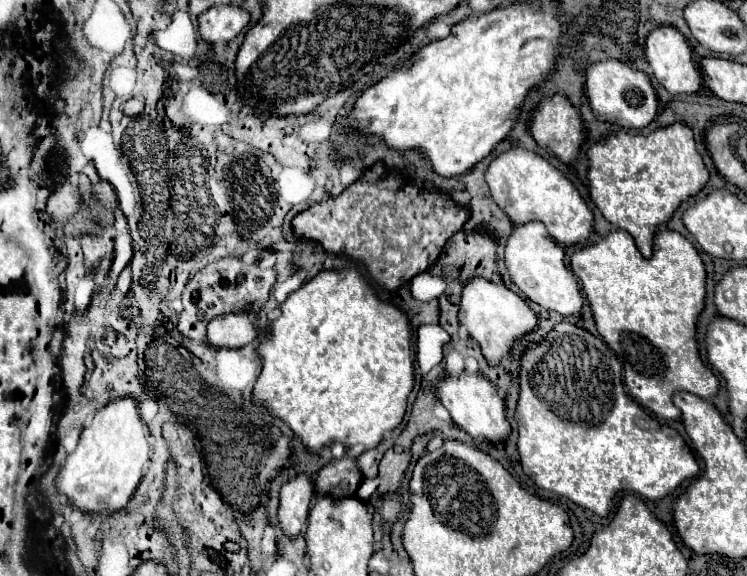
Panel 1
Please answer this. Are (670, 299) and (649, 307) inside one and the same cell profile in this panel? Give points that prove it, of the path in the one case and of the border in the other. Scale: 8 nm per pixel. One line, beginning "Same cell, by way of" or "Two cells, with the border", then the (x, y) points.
Same cell, by way of (664, 299)

